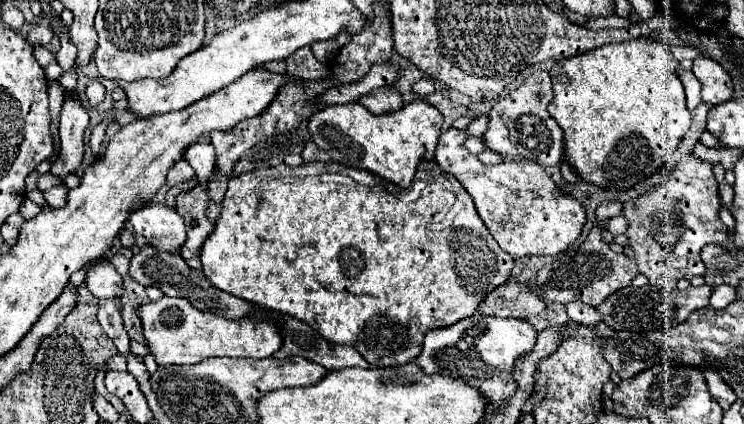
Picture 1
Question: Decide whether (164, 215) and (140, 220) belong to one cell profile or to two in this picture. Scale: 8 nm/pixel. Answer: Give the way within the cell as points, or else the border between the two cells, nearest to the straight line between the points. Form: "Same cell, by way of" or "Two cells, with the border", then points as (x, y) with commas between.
Same cell, by way of (139, 219)

